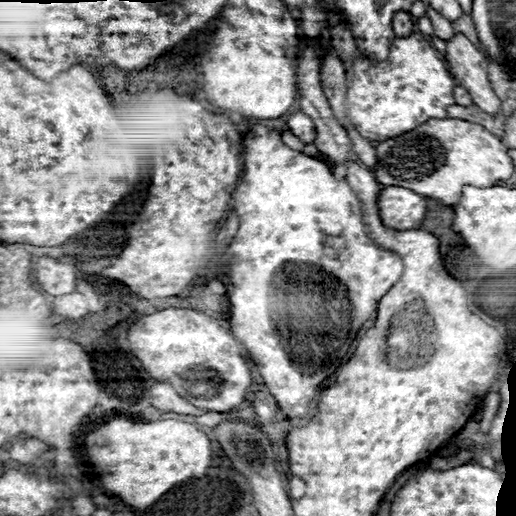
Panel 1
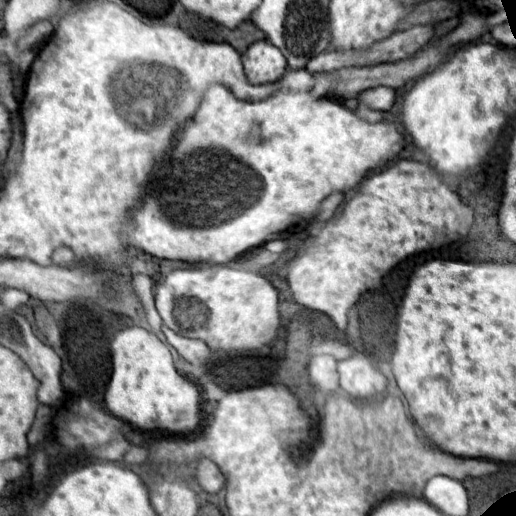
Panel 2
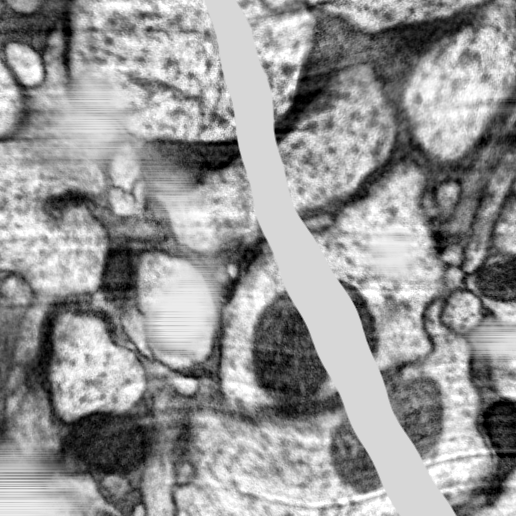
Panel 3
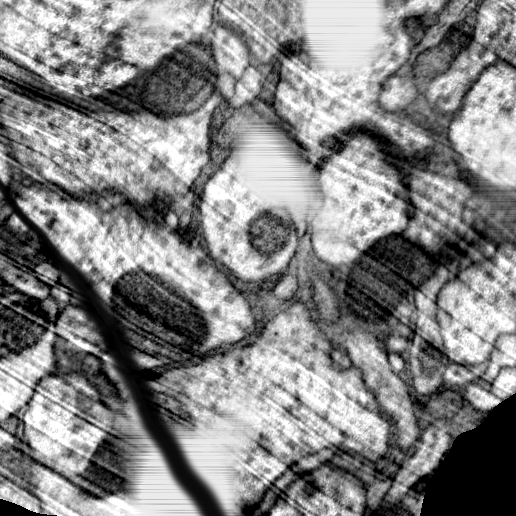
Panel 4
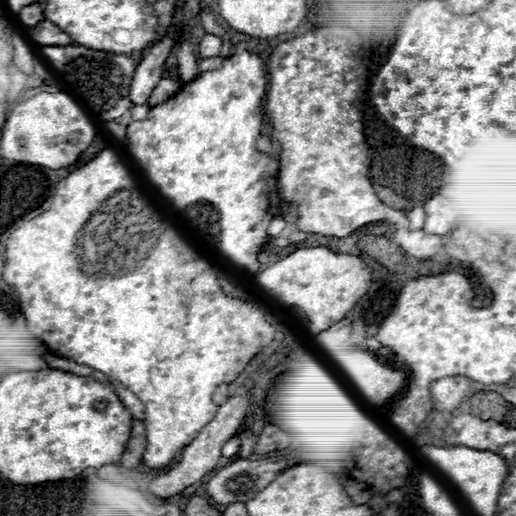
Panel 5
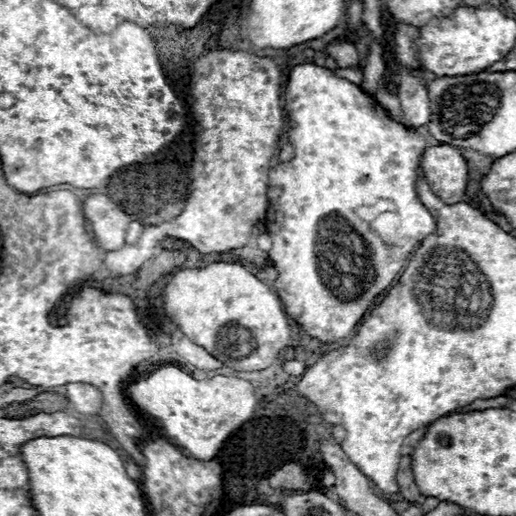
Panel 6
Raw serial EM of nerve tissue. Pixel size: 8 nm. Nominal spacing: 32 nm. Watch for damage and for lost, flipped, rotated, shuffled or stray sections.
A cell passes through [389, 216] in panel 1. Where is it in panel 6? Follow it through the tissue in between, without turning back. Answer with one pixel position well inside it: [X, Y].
[444, 169]

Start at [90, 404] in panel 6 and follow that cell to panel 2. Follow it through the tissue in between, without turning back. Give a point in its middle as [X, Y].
[210, 480]

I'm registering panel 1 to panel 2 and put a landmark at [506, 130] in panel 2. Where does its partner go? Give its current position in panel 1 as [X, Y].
[215, 24]

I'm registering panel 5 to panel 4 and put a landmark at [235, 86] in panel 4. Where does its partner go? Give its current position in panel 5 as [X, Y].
[416, 230]

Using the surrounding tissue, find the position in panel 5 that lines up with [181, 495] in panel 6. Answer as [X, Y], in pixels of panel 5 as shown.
[384, 447]

